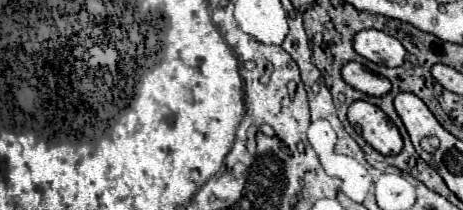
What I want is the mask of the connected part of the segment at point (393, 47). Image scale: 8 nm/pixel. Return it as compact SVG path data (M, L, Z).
M360 30L354 36L354 50L380 66L400 66L406 56L404 46L380 30Z

